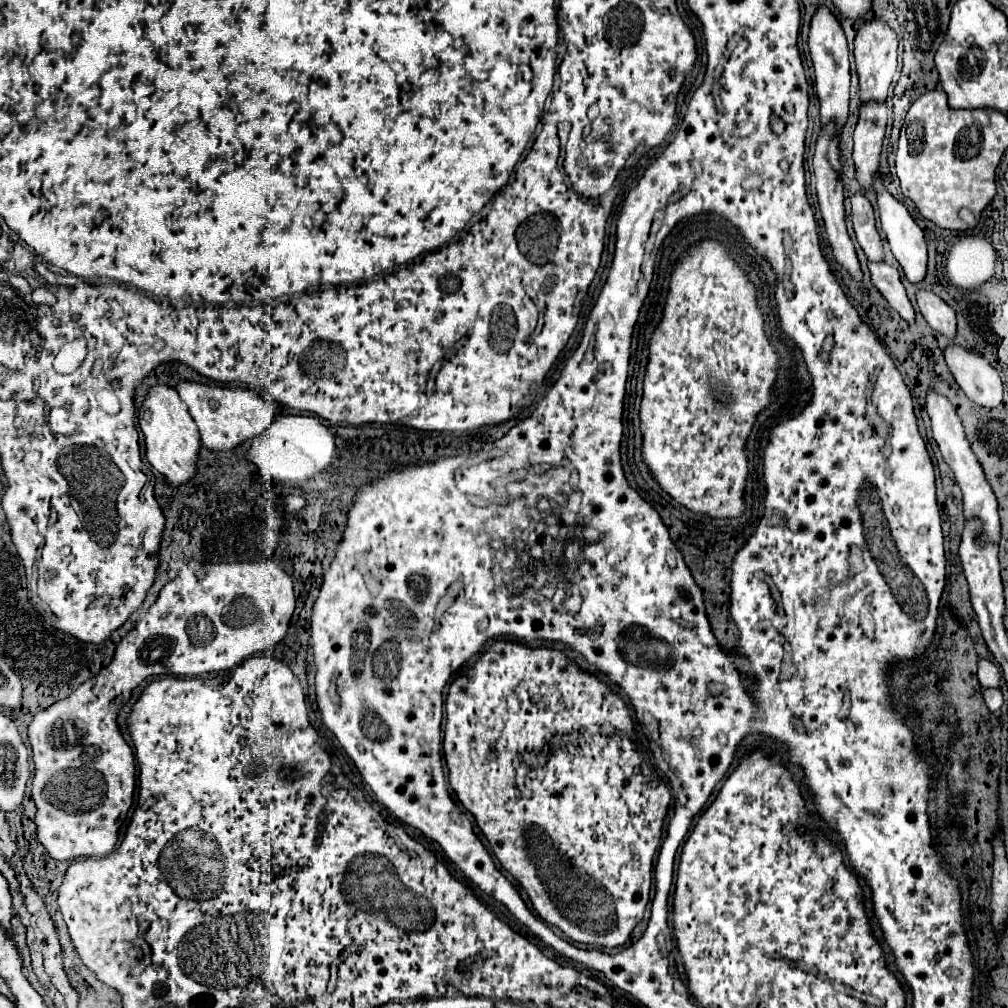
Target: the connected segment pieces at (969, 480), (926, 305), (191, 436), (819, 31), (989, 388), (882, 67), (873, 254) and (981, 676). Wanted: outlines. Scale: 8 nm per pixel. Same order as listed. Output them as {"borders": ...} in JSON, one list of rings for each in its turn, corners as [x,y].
{"borders":[[[[928,390],[926,392],[926,412],[930,416],[930,426],[932,426],[932,438],[936,440],[938,444],[938,450],[944,458],[944,462],[950,466],[950,470],[954,472],[956,476],[956,482],[964,494],[964,516],[978,516],[984,524],[984,530],[982,530],[982,540],[992,540],[992,542],[998,542],[1000,540],[1000,518],[998,518],[998,504],[996,504],[996,496],[990,488],[990,484],[986,482],[984,478],[984,472],[982,472],[982,466],[980,462],[976,460],[974,452],[970,450],[970,444],[964,436],[964,428],[962,428],[962,422],[952,406],[952,402],[942,396],[940,392],[936,390]]],[[[918,290],[916,302],[930,328],[942,332],[948,338],[956,336],[956,314],[940,296],[930,290]]],[[[154,386],[140,408],[140,428],[146,436],[146,460],[156,468],[172,488],[178,488],[192,480],[198,470],[198,450],[202,446],[196,422],[186,410],[186,404],[178,398],[178,392],[168,386]]],[[[824,4],[818,6],[818,10],[812,16],[810,30],[808,30],[808,48],[810,48],[810,58],[814,62],[814,84],[816,84],[818,100],[820,100],[822,124],[834,122],[838,128],[842,128],[848,118],[848,100],[850,100],[848,44],[838,18]]],[[[958,344],[944,348],[944,360],[956,384],[974,404],[986,408],[998,408],[1002,404],[1002,380],[988,360]]],[[[880,18],[866,20],[858,26],[854,38],[854,58],[856,72],[860,76],[860,98],[864,100],[886,100],[892,76],[896,72],[896,52],[898,52],[898,36],[888,26],[888,22]]],[[[864,194],[850,196],[850,204],[852,204],[852,226],[856,232],[858,244],[862,246],[870,262],[880,262],[882,260],[882,240],[876,230],[872,204],[868,202]]],[[[979,658],[976,676],[982,688],[998,688],[1000,686],[1000,670],[994,662]]]]}

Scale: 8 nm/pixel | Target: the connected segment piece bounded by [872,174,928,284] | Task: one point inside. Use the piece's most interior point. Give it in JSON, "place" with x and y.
{"place":[906,240]}

